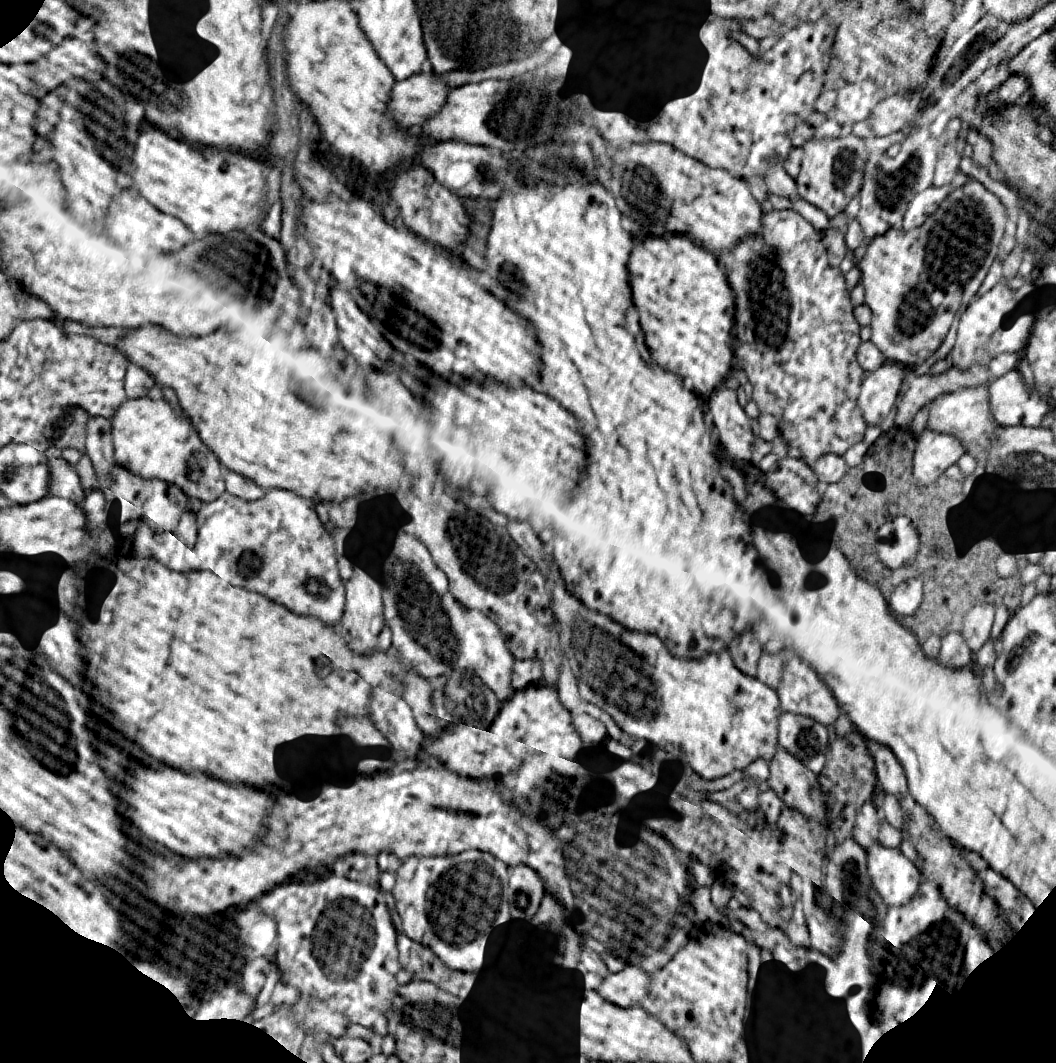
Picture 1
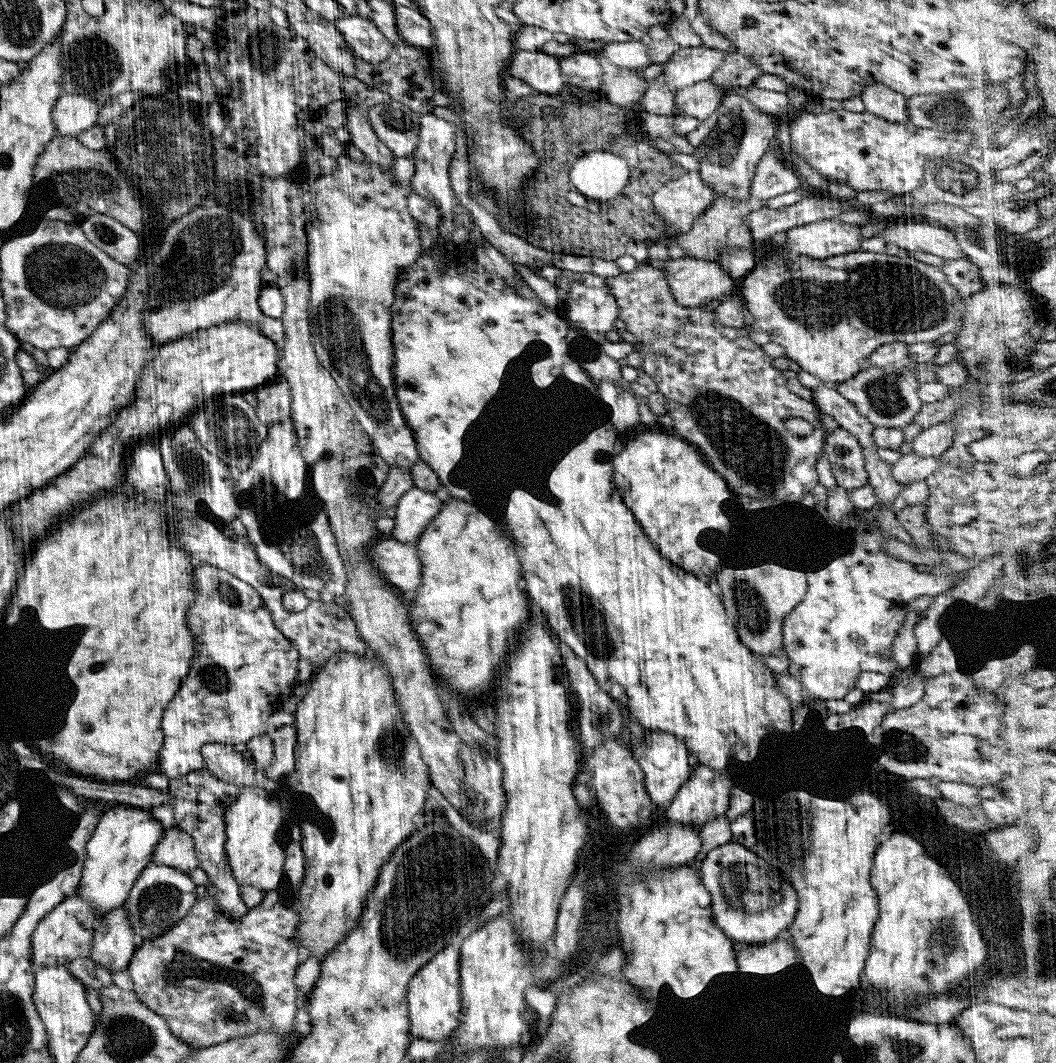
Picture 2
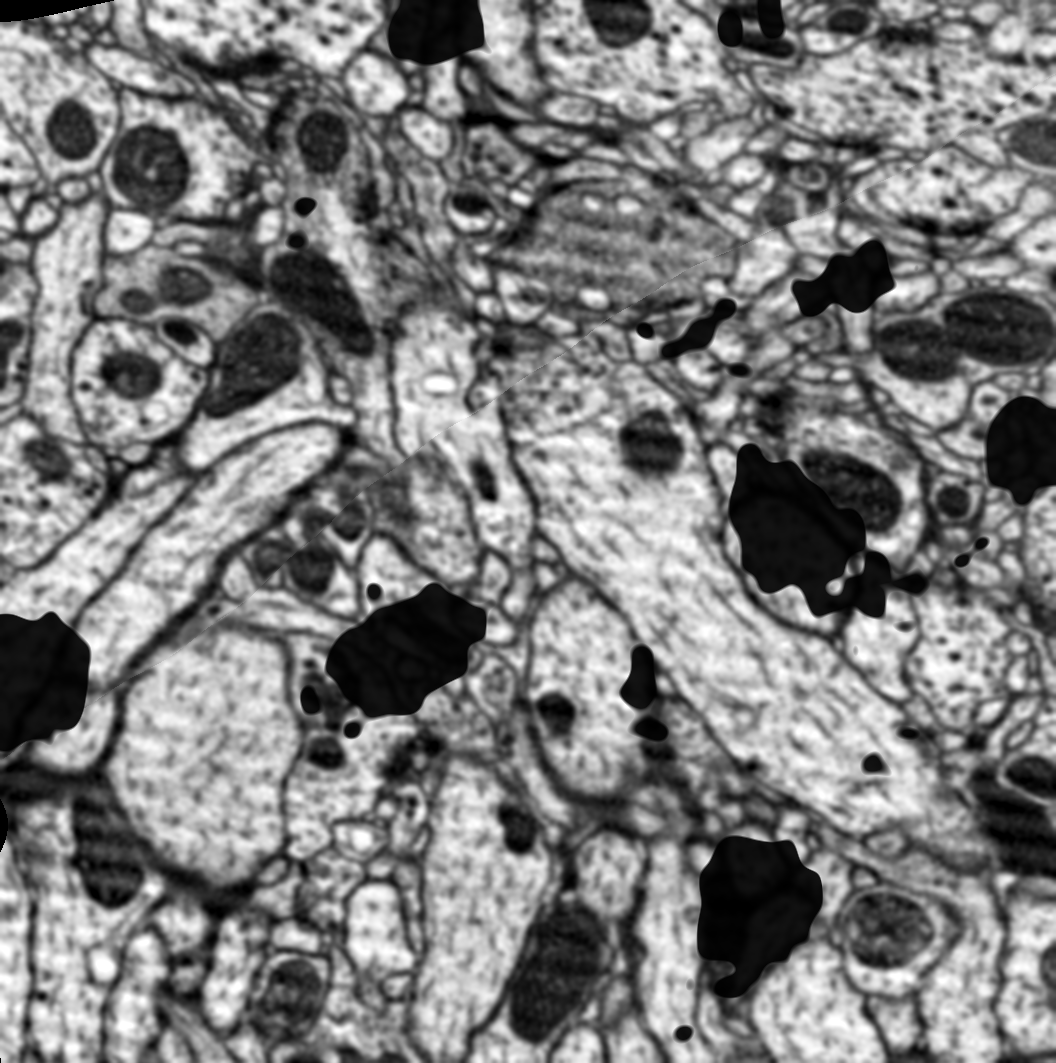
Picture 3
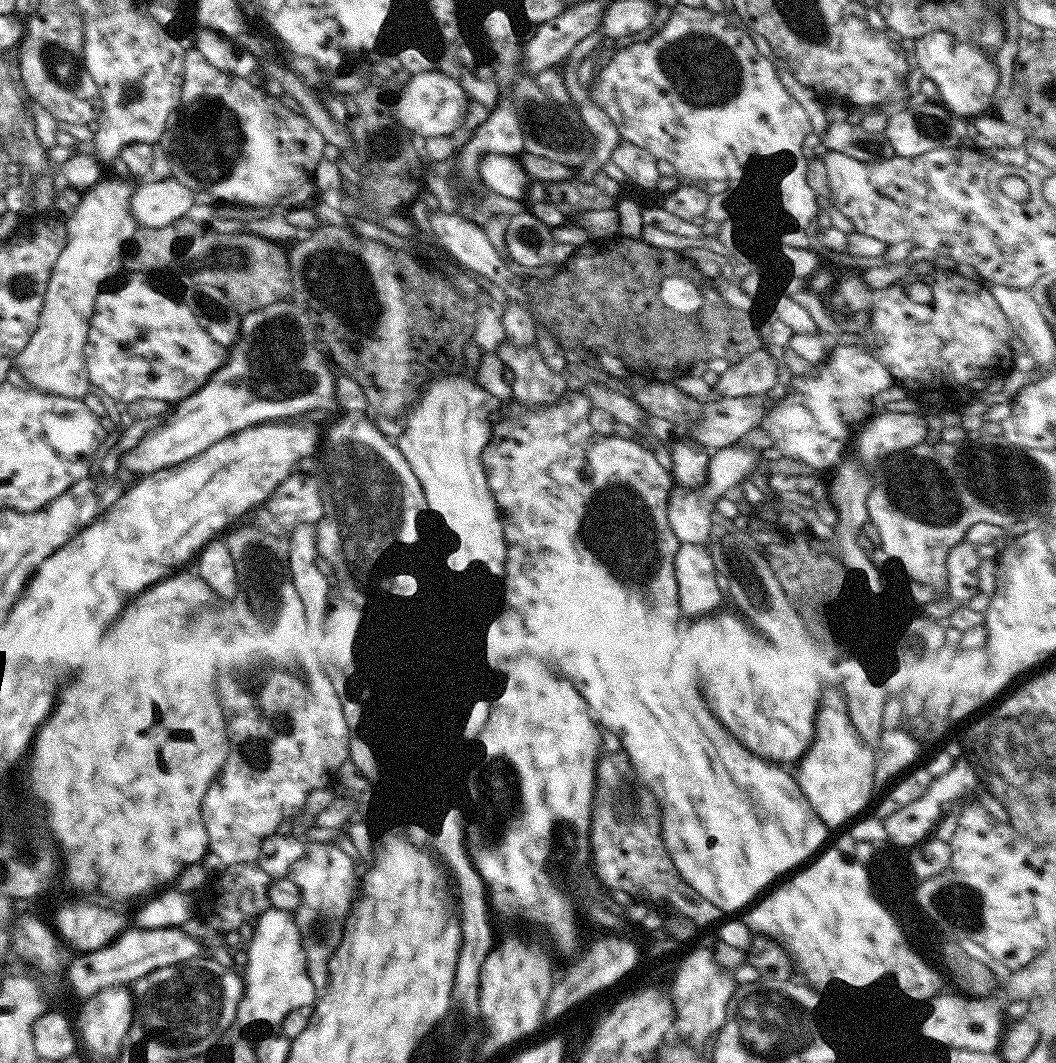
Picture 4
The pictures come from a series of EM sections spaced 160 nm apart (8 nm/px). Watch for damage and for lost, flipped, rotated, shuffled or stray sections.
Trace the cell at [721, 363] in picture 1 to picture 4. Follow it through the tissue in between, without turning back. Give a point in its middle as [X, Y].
[761, 682]

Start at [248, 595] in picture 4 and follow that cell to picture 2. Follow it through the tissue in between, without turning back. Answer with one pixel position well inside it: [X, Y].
[203, 484]

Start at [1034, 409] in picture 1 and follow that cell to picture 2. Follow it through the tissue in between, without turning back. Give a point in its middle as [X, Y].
[774, 176]

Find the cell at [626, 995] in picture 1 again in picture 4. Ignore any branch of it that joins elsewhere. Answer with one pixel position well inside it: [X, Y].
[155, 205]

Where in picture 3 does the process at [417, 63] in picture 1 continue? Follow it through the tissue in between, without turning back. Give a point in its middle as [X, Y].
[891, 937]

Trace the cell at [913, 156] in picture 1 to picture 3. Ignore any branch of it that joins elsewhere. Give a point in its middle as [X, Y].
[970, 440]

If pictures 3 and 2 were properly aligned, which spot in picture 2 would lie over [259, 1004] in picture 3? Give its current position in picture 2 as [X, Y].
[122, 925]

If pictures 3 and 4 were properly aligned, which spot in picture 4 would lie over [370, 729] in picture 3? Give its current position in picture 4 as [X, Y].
[312, 742]

